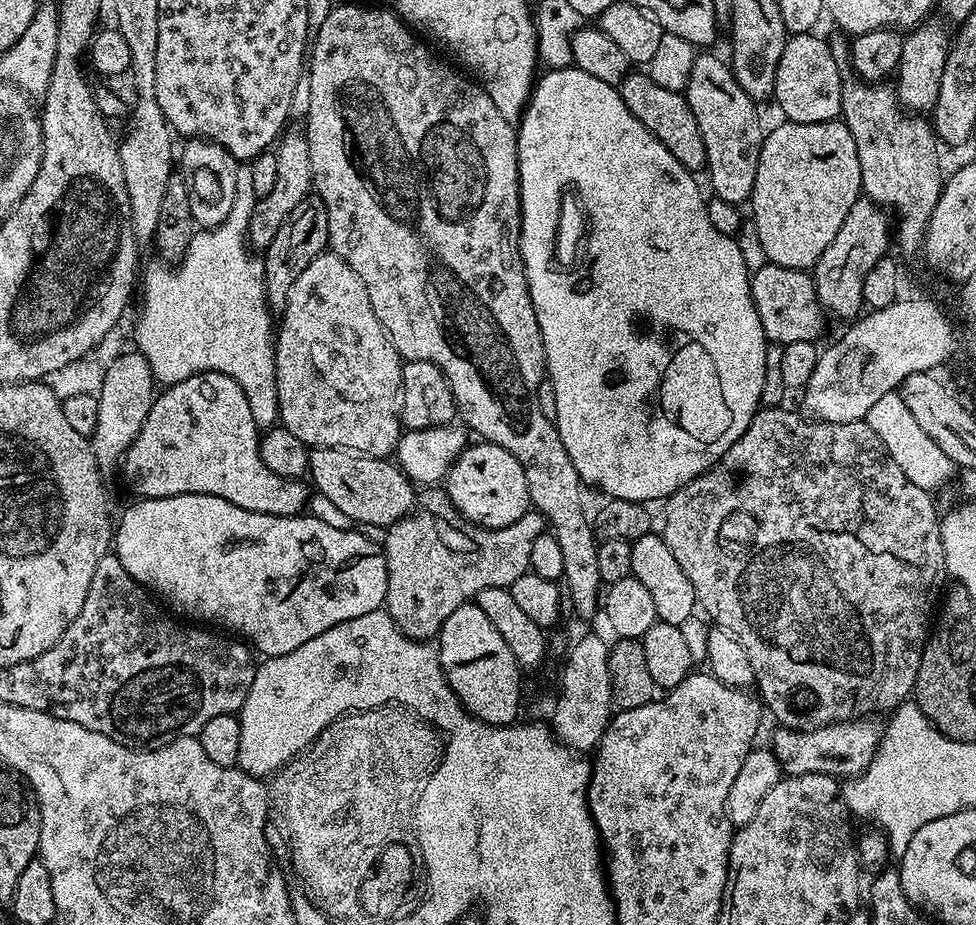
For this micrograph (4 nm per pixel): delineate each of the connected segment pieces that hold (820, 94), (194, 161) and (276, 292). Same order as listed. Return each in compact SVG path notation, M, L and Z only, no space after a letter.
M789 35L785 39L782 56L778 58L772 96L784 111L783 119L793 124L826 122L840 116L842 68L834 58L831 43L816 35Z
M192 138L184 149L178 152L178 172L190 190L190 214L201 229L217 228L234 207L234 194L238 191L238 174L241 165L221 144L203 138Z
M310 194L298 206L294 206L290 218L282 222L282 230L270 242L268 248L263 249L264 285L268 295L268 306L273 313L282 314L286 310L286 298L290 298L290 286L298 282L302 270L310 266L315 256L328 248L328 211L321 196Z

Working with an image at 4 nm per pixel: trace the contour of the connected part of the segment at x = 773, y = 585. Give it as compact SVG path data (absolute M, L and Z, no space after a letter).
M764 406L757 411L753 416L750 426L736 439L730 446L730 450L725 452L722 457L722 462L730 466L733 471L741 472L743 468L750 470L758 480L766 478L766 482L778 482L778 488L788 484L788 492L794 492L794 500L802 500L806 510L832 510L832 542L834 544L750 544L750 550L744 552L741 556L727 556L724 551L725 545L721 544L671 544L670 554L674 554L674 559L678 562L678 566L682 566L682 574L686 574L686 578L690 578L690 586L694 586L694 594L699 611L705 612L712 619L711 623L717 628L721 628L724 632L731 634L735 640L742 645L742 650L746 650L746 658L750 658L750 666L754 666L754 674L756 675L755 687L760 688L758 691L759 699L762 701L763 707L772 711L774 719L788 730L799 730L805 732L811 728L821 728L827 724L841 724L844 720L859 720L861 718L871 717L872 712L891 713L893 710L900 707L913 695L916 687L916 679L918 678L918 666L922 662L922 650L924 643L928 641L928 633L930 625L934 620L934 613L938 608L938 601L942 596L942 589L945 587L946 569L944 567L944 551L942 550L942 538L940 537L940 521L941 517L936 516L936 504L932 501L933 493L929 489L922 486L914 486L914 482L910 482L910 478L906 478L906 474L902 474L902 466L898 466L898 462L894 462L894 458L890 458L890 454L886 450L886 446L882 446L882 438L878 438L878 434L874 434L874 430L870 430L867 419L855 420L854 422L826 422L815 418L805 418L799 411L791 412L785 406Z

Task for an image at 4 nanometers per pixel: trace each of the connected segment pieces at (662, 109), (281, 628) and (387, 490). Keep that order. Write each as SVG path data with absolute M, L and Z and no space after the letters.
M640 70L629 71L628 75L618 85L622 102L626 102L630 114L634 114L634 118L638 118L638 122L642 122L642 126L646 126L646 130L650 130L650 134L654 134L658 138L658 142L662 142L662 146L666 146L666 150L670 150L670 154L674 154L674 158L678 158L678 162L682 162L682 166L686 166L688 171L693 174L699 173L699 168L701 171L705 167L704 147L687 99L679 92L658 86L643 71L636 71Z
M182 494L157 500L140 498L132 503L136 504L130 505L125 510L124 517L118 520L114 528L114 554L120 559L124 569L136 581L143 584L149 593L159 597L165 605L166 603L173 604L182 615L193 616L196 619L193 621L209 620L212 624L221 624L222 627L229 628L232 631L229 633L243 638L261 657L271 658L290 654L290 650L298 650L298 646L310 642L310 638L318 638L326 630L339 628L342 622L377 611L384 604L384 596L388 593L386 558L381 545L370 542L363 531L338 530L334 526L326 526L326 522L322 522L317 516L311 514L298 516L258 514L254 510L242 510L242 506L234 506L234 502L226 502L226 498L207 494Z
M314 448L308 453L308 476L310 484L319 495L330 498L342 514L346 514L357 525L373 524L387 528L390 524L397 524L404 516L412 511L418 496L412 489L414 484L407 474L401 471L391 459L379 456L362 456L358 452L346 452L343 448Z

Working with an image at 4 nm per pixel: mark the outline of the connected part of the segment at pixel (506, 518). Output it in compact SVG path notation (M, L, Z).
M469 443L449 470L446 477L448 497L470 522L483 528L505 528L530 510L526 474L510 450L502 450L497 444L476 443L480 444Z

